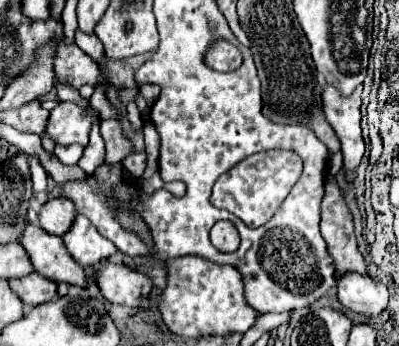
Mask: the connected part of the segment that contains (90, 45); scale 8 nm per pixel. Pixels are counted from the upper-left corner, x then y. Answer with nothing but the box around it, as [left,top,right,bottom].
[76,31,104,61]

